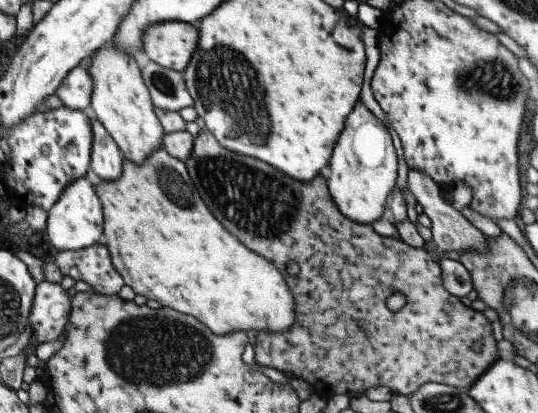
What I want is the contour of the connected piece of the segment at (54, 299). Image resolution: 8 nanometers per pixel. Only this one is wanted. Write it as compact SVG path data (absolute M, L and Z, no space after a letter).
M44 281L36 285L30 323L32 325L32 341L40 345L42 341L56 341L62 335L64 325L70 317L72 299L60 287L60 283Z

